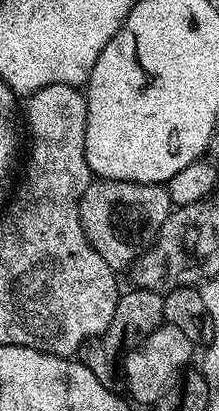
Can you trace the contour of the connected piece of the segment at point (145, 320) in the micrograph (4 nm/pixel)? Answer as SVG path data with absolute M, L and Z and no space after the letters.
M128 288L121 293L118 308L114 312L114 320L106 328L104 334L97 338L89 338L78 351L79 361L84 363L106 388L116 390L122 382L122 367L125 358L145 342L164 322L164 295L153 290L137 290Z

